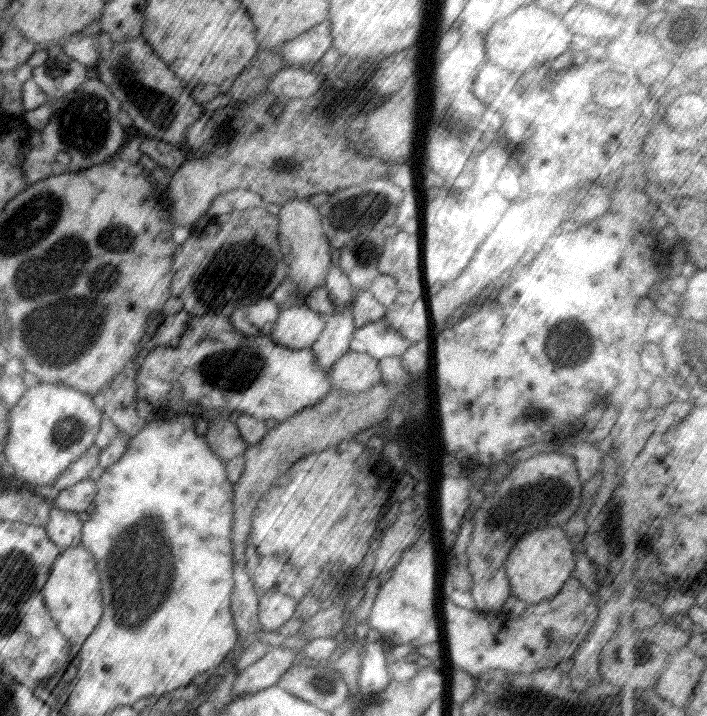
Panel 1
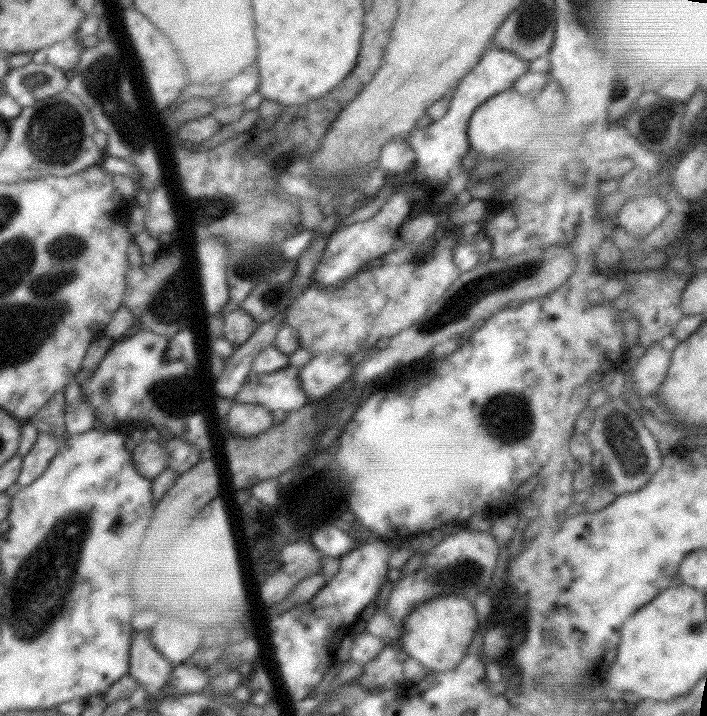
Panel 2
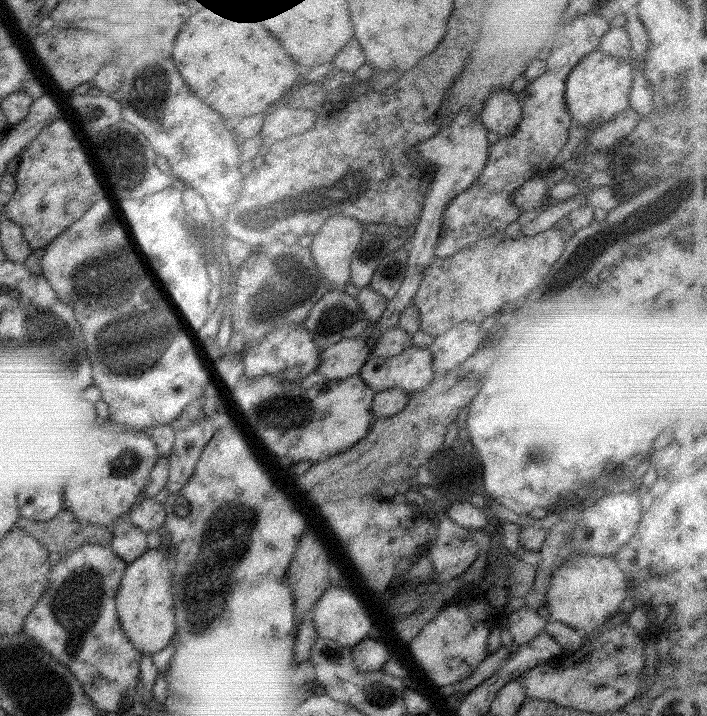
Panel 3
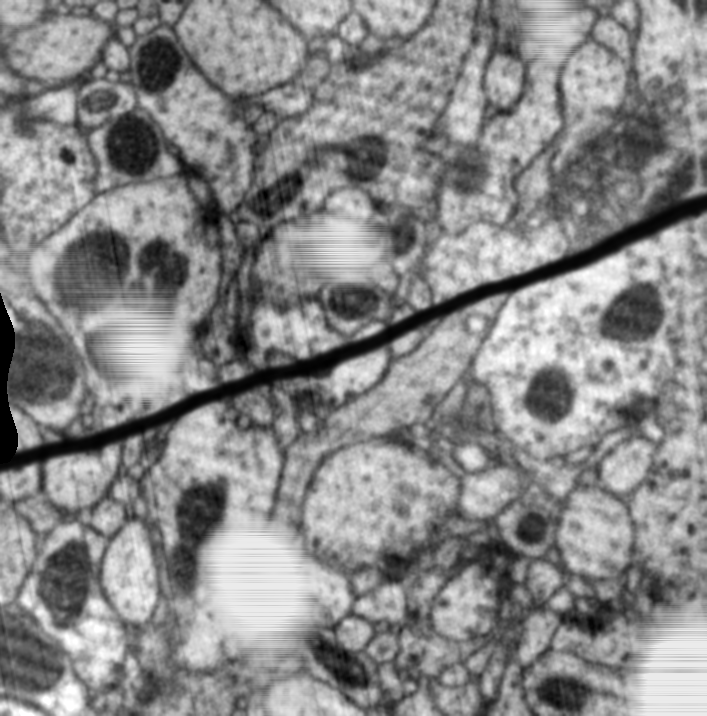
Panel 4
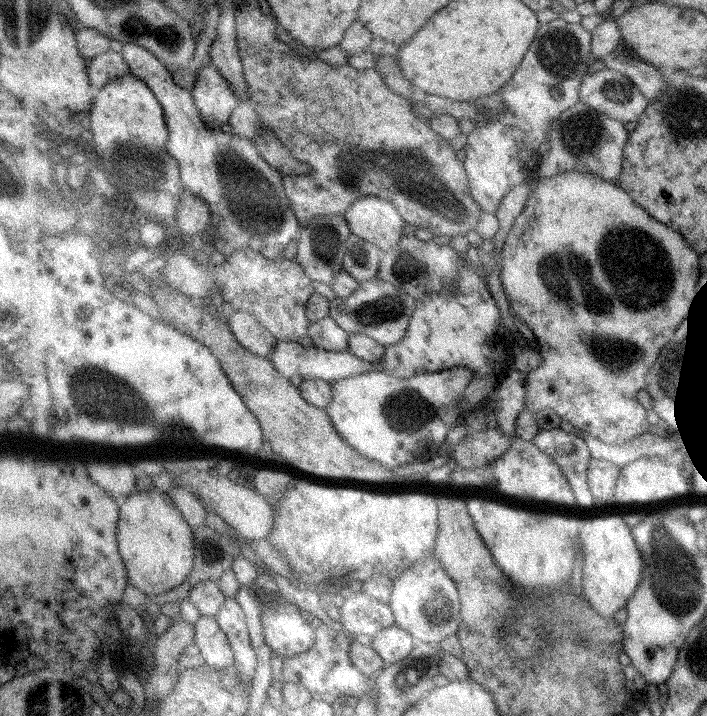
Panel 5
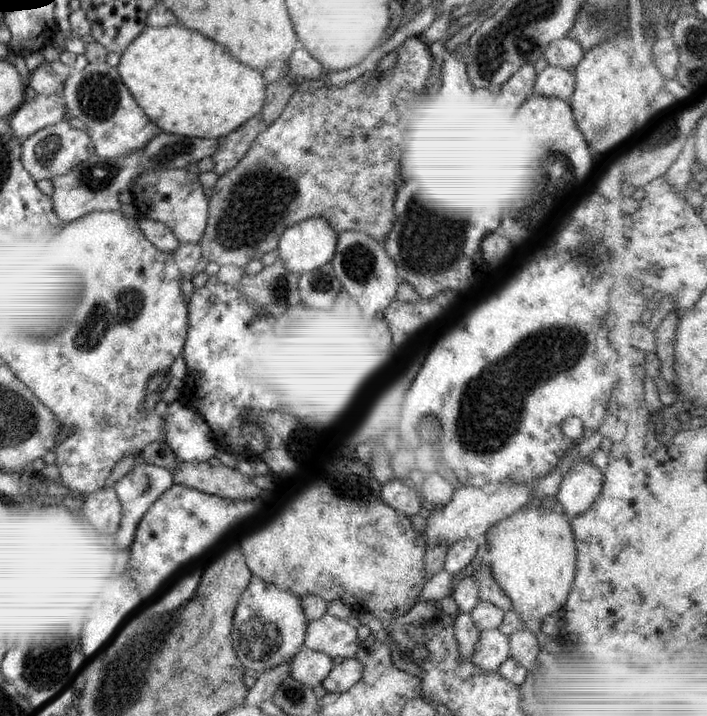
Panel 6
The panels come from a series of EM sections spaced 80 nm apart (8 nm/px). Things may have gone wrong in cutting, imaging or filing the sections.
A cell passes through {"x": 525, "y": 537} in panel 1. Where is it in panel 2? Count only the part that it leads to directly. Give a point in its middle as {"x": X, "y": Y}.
{"x": 437, "y": 631}

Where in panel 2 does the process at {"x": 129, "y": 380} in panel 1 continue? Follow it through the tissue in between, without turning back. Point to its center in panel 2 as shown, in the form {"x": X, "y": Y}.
{"x": 48, "y": 419}

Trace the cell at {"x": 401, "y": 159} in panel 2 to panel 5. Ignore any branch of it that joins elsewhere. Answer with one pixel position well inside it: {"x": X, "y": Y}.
{"x": 216, "y": 102}

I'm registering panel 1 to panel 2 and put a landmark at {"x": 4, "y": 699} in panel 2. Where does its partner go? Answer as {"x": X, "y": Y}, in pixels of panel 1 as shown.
{"x": 117, "y": 683}

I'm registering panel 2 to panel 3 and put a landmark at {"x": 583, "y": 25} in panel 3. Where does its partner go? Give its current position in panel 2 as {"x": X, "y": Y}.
{"x": 494, "y": 66}

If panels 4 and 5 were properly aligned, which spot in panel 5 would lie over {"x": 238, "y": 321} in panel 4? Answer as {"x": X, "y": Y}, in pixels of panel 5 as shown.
{"x": 497, "y": 335}

